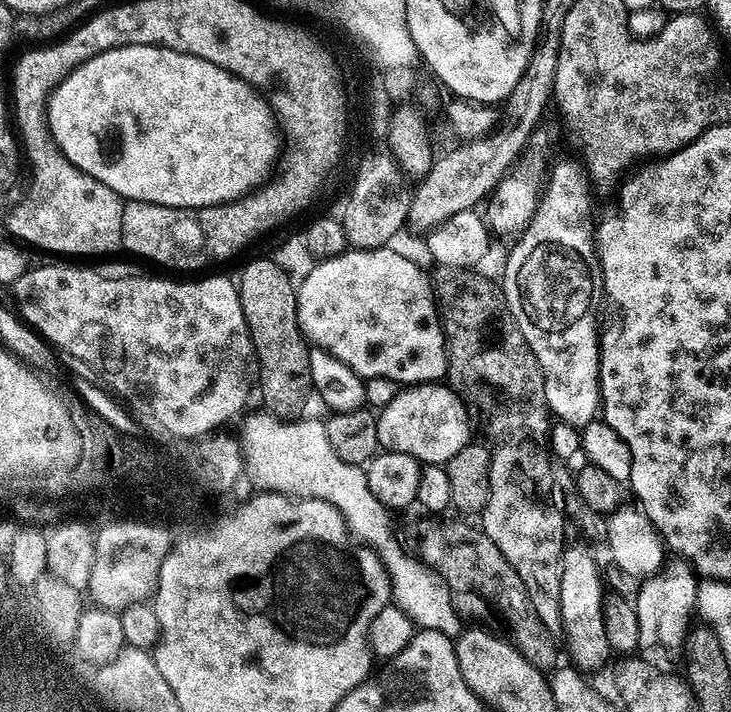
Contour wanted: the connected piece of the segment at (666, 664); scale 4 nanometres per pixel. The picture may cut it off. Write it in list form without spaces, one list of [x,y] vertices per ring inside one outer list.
[[[665,567],[657,576],[645,579],[634,599],[638,618],[639,659],[645,660],[649,667],[663,674],[675,673],[676,663],[680,664],[685,655],[685,640],[693,625],[696,612],[696,585],[698,577],[691,567]]]

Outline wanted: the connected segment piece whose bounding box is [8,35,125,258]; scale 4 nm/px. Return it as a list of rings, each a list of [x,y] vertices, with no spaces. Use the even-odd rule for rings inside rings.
[[[68,35],[61,36],[55,42],[43,46],[32,46],[16,60],[12,68],[12,104],[10,116],[14,128],[20,131],[20,144],[24,147],[24,156],[32,167],[32,177],[28,180],[28,193],[8,212],[8,232],[13,241],[21,245],[33,244],[44,252],[57,252],[60,258],[80,258],[76,256],[108,256],[111,252],[120,252],[122,248],[122,210],[125,201],[110,186],[102,186],[85,172],[75,168],[66,160],[52,141],[48,132],[46,105],[48,95],[60,85],[62,78],[70,74],[68,69]]]

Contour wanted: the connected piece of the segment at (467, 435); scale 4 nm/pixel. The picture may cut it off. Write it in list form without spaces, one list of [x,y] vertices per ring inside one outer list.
[[[444,382],[405,387],[392,402],[379,409],[376,421],[378,442],[383,451],[410,454],[421,462],[441,466],[447,465],[448,460],[473,439],[474,424],[467,406]]]

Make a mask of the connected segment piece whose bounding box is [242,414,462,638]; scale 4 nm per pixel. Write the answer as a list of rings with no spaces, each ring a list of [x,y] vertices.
[[[272,414],[256,416],[244,428],[242,439],[242,462],[246,467],[246,476],[252,479],[253,489],[262,492],[281,492],[284,496],[307,498],[310,500],[325,500],[330,502],[344,516],[352,535],[370,548],[376,549],[384,567],[388,570],[388,577],[392,579],[392,600],[395,607],[401,608],[421,629],[438,630],[442,634],[456,638],[462,631],[461,613],[457,612],[452,602],[452,591],[446,586],[442,577],[421,564],[415,555],[404,553],[402,545],[396,541],[392,533],[393,513],[385,508],[378,498],[374,498],[374,490],[370,490],[367,471],[359,464],[342,462],[338,454],[334,454],[334,446],[330,446],[330,438],[326,435],[324,420],[296,420],[297,418],[277,418]]]

